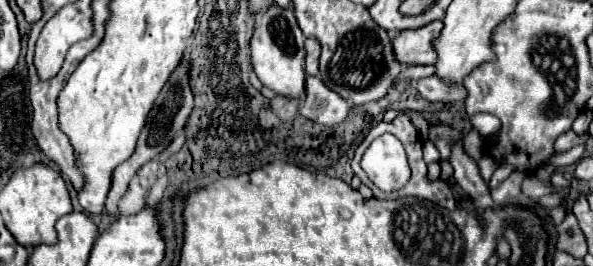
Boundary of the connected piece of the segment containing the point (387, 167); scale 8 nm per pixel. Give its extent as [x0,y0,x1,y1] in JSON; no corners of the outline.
[361,134,411,192]

